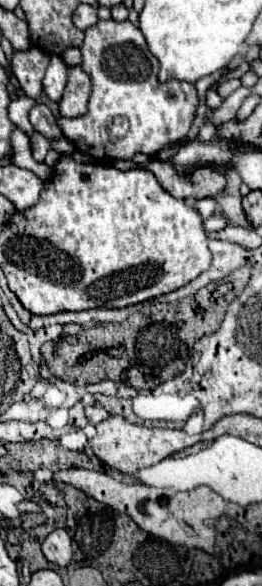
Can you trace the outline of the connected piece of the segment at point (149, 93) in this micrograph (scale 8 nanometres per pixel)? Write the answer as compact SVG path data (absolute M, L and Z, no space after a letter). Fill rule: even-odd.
M99 20L95 26L85 30L85 42L81 46L81 54L83 54L81 68L89 74L91 84L93 84L93 92L89 98L89 112L79 118L59 118L59 126L61 126L63 134L75 144L77 150L81 150L97 160L131 160L135 154L149 156L149 154L159 152L165 144L185 138L185 134L189 132L189 126L193 122L193 116L195 116L197 90L189 82L179 82L179 80L159 82L157 80L159 60L149 52L145 36L141 34L141 30L135 24L131 24L129 20L123 20L123 22ZM115 116L127 118L129 132L123 138L113 142L113 140L109 140L107 130Z

